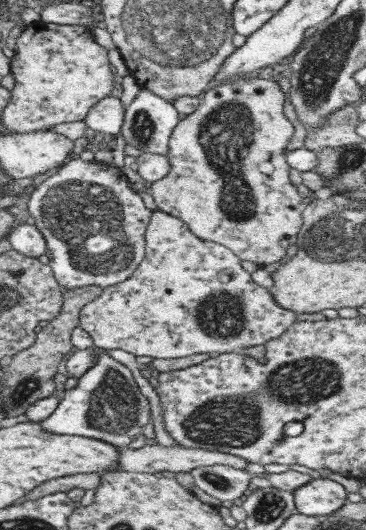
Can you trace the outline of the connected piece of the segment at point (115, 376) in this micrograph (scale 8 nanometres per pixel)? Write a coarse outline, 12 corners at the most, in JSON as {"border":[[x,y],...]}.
{"border":[[94,363],[39,422],[128,446],[152,419],[131,370]]}

